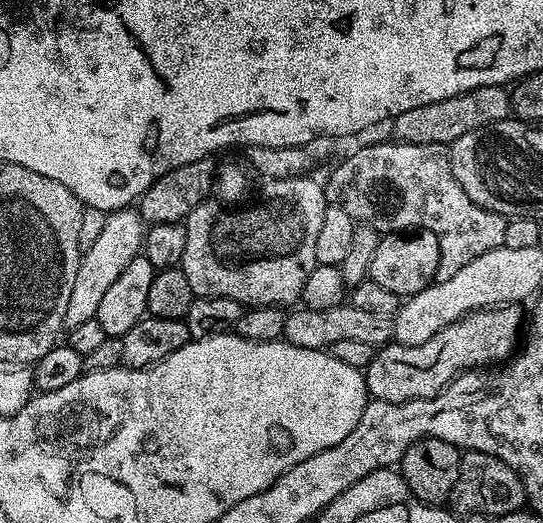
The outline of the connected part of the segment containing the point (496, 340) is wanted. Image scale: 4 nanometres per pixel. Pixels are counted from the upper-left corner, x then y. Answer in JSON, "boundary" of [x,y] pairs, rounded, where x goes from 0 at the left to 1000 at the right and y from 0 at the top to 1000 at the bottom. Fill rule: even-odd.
{"boundary":[[[958,581],[890,589],[884,597],[858,600],[843,616],[829,616],[829,623],[807,631],[807,639],[799,639],[792,654],[777,654],[777,662],[727,654],[705,660],[669,706],[680,759],[727,772],[799,761],[847,713],[934,690],[961,650],[961,629],[969,620],[969,597],[961,591]]]}

